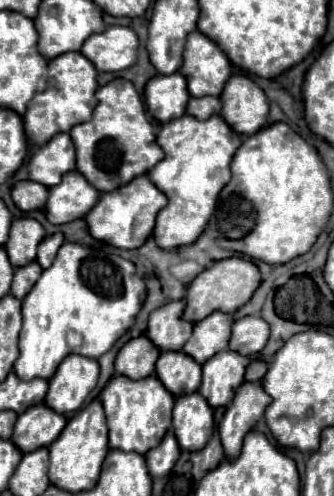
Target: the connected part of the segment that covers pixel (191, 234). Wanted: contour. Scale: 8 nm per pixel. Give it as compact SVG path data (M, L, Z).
M182 115L162 125L158 133L158 145L164 151L164 159L148 171L150 181L162 189L168 197L168 205L158 213L154 239L162 249L176 249L190 245L204 231L214 207L218 193L226 181L230 181L230 161L242 143L242 137L234 133L220 115L210 119L196 119Z

